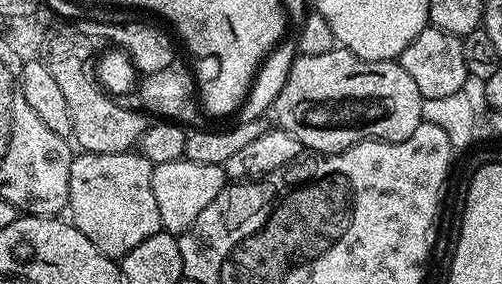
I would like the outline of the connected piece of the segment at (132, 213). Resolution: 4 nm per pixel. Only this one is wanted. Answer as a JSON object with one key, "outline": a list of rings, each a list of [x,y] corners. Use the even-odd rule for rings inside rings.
{"outline":[[[78,152],[70,159],[68,172],[68,218],[74,227],[102,254],[120,260],[136,244],[162,230],[160,208],[152,196],[152,172],[155,165],[142,153],[87,154]]]}

